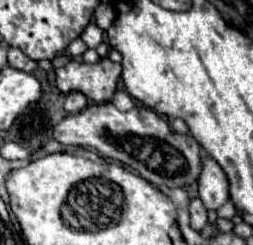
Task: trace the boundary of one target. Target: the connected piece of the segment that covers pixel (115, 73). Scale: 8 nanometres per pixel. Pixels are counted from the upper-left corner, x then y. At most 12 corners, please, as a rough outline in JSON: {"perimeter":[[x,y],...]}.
{"perimeter":[[108,57],[94,65],[48,60],[62,93],[80,91],[96,103],[112,99],[122,73]]}

